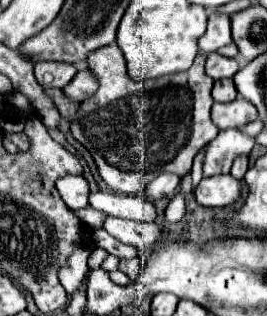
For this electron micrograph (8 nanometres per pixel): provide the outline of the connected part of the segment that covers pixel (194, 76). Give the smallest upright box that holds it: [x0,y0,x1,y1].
[70,44,218,194]

